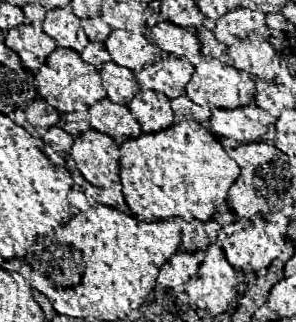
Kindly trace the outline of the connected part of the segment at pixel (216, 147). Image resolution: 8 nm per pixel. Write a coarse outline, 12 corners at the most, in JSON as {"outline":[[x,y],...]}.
{"outline":[[200,123],[120,145],[142,219],[204,221],[240,167]]}

